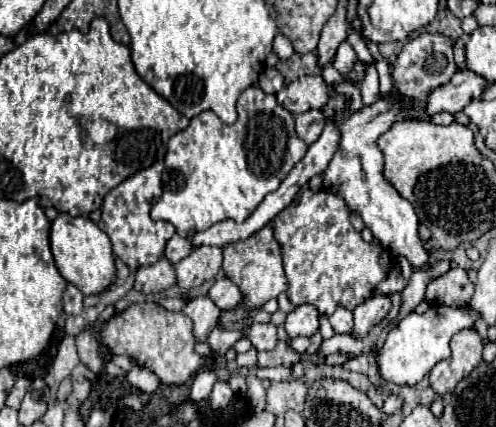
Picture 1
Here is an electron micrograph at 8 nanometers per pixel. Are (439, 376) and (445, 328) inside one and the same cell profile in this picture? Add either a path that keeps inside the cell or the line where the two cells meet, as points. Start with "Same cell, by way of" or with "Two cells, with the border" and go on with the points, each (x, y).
Two cells, with the border (427, 378), (430, 370), (440, 360), (445, 360), (451, 356), (450, 342), (454, 334), (457, 334), (460, 330), (474, 329)

